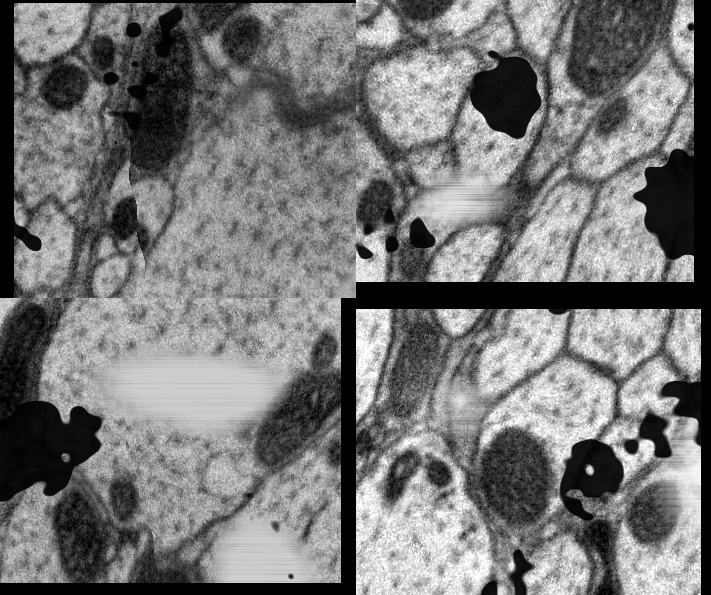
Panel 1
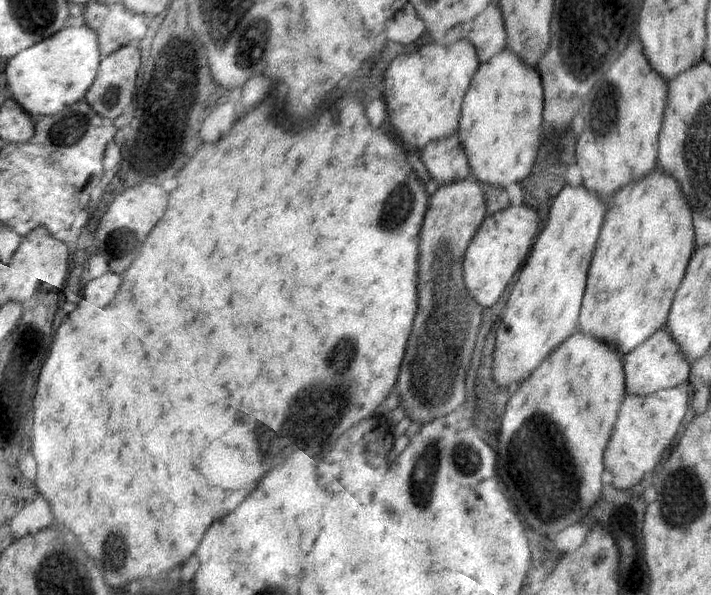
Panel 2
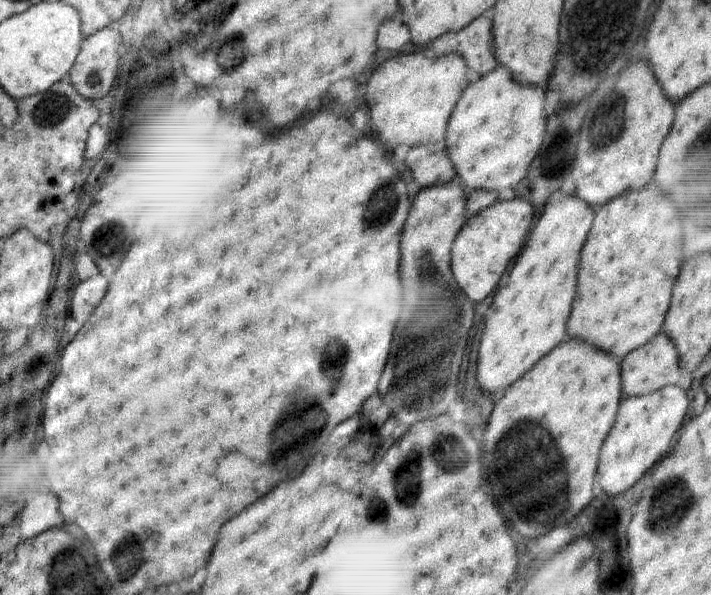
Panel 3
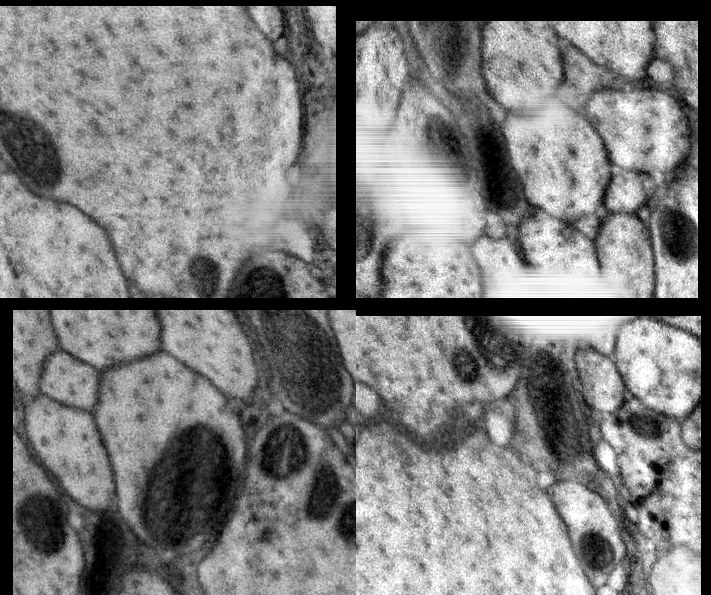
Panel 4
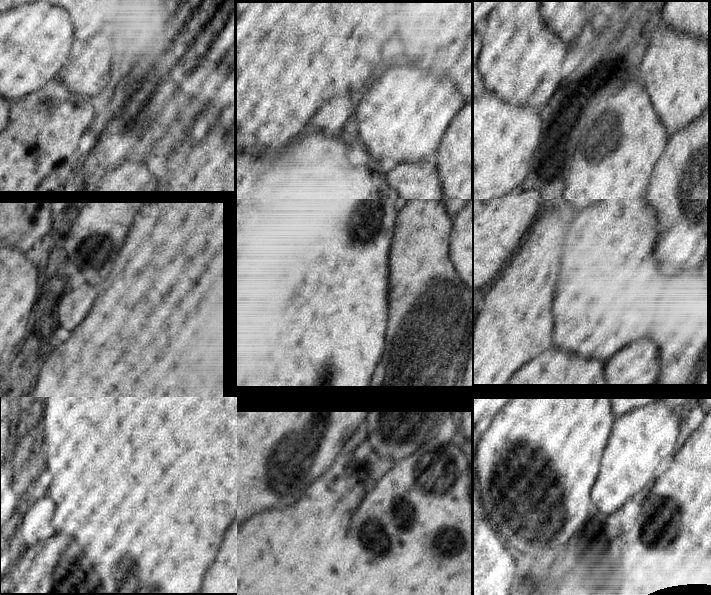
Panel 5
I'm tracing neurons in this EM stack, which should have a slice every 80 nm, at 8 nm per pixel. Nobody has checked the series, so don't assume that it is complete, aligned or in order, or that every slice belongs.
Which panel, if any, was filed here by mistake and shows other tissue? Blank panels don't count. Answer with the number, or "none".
none

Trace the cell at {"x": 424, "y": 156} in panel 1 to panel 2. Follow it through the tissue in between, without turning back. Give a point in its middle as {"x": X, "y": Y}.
{"x": 445, "y": 162}

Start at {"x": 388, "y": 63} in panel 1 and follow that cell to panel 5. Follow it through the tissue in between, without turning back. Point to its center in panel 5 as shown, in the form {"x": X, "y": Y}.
{"x": 402, "y": 117}

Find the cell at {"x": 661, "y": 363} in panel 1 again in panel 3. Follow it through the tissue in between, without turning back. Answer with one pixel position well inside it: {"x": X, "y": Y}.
{"x": 653, "y": 365}

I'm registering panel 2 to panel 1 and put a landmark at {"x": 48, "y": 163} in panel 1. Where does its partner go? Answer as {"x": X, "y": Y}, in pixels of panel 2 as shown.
{"x": 46, "y": 193}

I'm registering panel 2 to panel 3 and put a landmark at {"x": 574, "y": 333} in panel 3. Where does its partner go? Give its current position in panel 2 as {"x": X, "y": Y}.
{"x": 576, "y": 338}

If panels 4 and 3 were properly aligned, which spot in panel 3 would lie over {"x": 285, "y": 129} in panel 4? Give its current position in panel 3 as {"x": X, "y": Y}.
{"x": 59, "y": 409}

